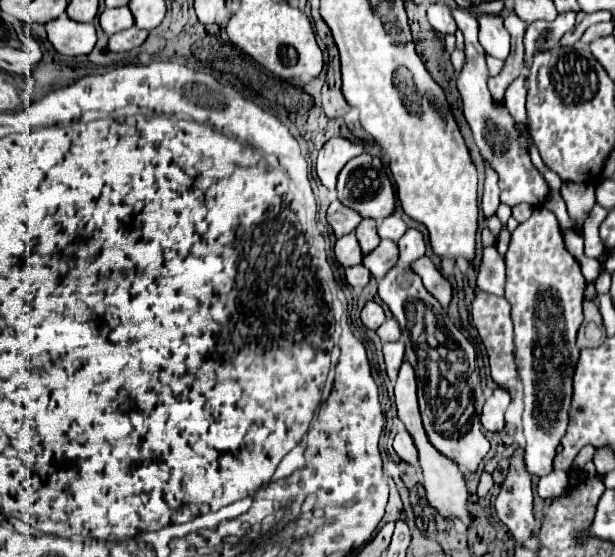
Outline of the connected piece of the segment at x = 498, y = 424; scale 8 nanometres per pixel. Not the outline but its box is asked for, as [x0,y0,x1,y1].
[481,388,511,432]

